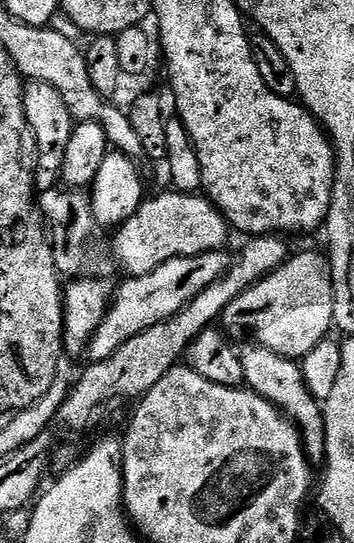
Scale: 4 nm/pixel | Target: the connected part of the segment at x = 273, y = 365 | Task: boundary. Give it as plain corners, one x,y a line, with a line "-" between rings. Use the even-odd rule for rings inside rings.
251,347
239,353
244,371
244,384
251,391
269,400
271,404
275,404
299,428
300,438
304,442
304,451
308,453
309,461
323,461
328,450
324,433
324,409
321,401
314,399
310,394
304,381
304,371
299,363
291,356
274,354
269,348

